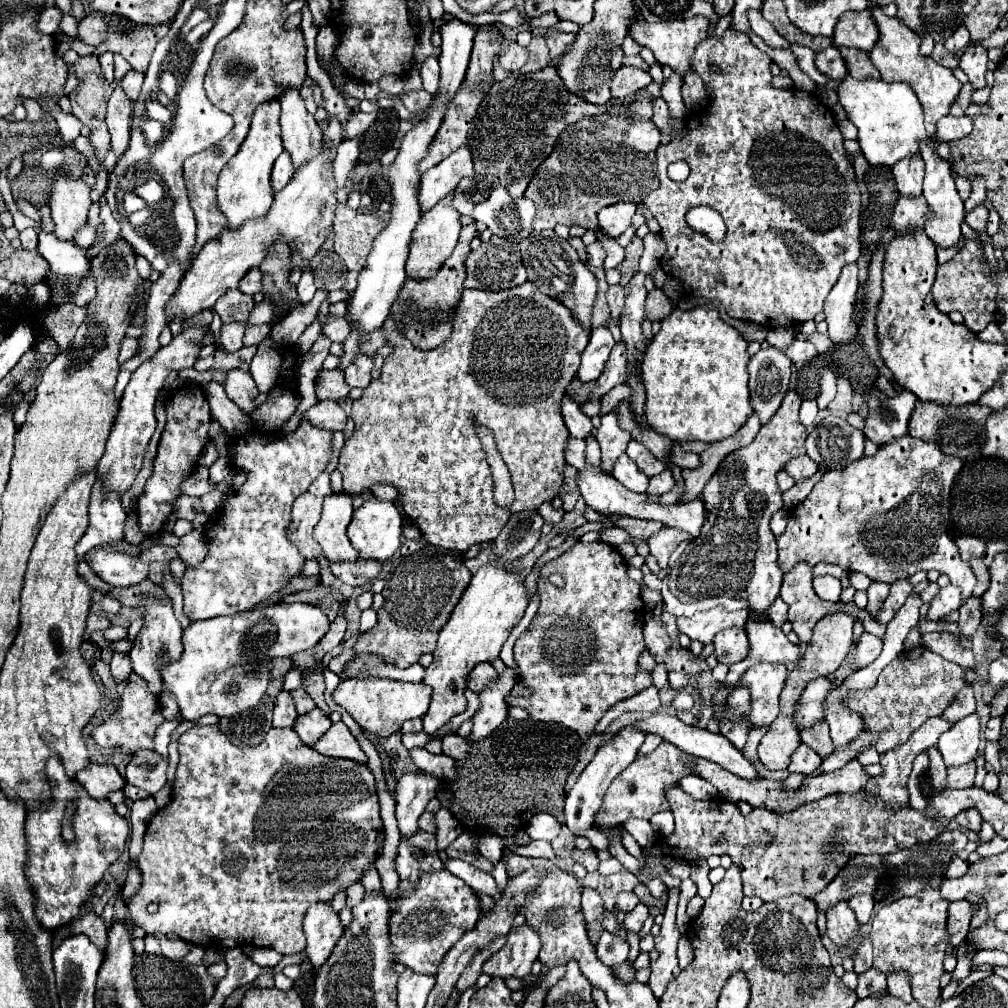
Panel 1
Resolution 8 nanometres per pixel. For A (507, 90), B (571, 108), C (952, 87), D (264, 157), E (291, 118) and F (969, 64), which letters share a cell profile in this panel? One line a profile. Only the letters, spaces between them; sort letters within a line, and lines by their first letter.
A B
C
D
E
F

